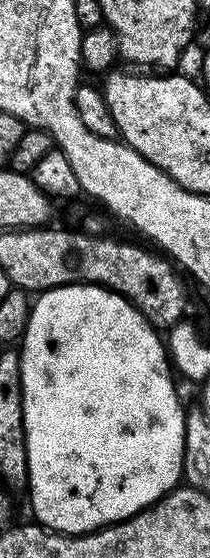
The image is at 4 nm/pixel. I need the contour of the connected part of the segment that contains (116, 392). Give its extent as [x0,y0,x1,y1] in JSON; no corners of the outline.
[19,283,186,535]

